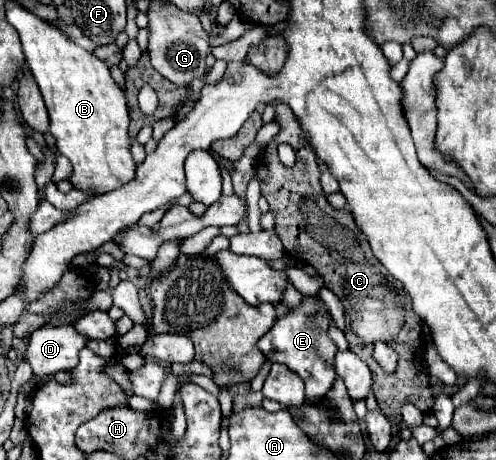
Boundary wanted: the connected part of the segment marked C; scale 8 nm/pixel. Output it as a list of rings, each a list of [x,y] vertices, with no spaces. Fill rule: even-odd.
[[[273,102],[275,104],[275,110],[277,110],[277,116],[275,120],[281,124],[281,130],[279,134],[267,144],[267,150],[265,150],[265,156],[259,164],[259,170],[257,170],[257,178],[261,182],[261,192],[263,196],[267,198],[269,202],[269,210],[275,212],[277,216],[277,222],[275,222],[275,232],[277,236],[281,238],[285,250],[293,256],[297,256],[301,262],[307,262],[311,264],[319,276],[325,278],[325,286],[339,296],[339,300],[343,302],[345,306],[345,322],[347,322],[347,328],[345,328],[345,336],[349,340],[349,350],[355,352],[361,360],[367,362],[367,366],[371,368],[373,372],[373,394],[379,402],[379,408],[385,412],[385,416],[389,418],[389,422],[393,424],[393,442],[397,442],[397,432],[399,432],[399,426],[397,426],[397,418],[401,416],[401,406],[411,402],[415,404],[419,410],[423,412],[431,412],[433,408],[433,402],[435,402],[435,390],[433,390],[433,382],[429,378],[429,372],[425,370],[425,364],[421,362],[423,358],[423,344],[421,344],[421,328],[423,328],[423,322],[419,320],[419,316],[415,316],[413,308],[411,308],[411,298],[409,294],[405,292],[405,288],[389,276],[389,272],[383,268],[383,264],[379,264],[367,244],[367,238],[363,236],[363,232],[359,232],[359,226],[355,224],[355,218],[351,216],[351,210],[349,208],[343,208],[343,210],[335,210],[323,190],[321,190],[321,184],[319,184],[319,164],[317,164],[317,156],[315,156],[315,150],[313,146],[309,144],[309,140],[305,138],[303,130],[301,130],[301,124],[299,120],[295,120],[295,114],[293,110],[285,104],[285,102]],[[281,142],[287,142],[293,146],[295,150],[295,156],[297,156],[297,162],[293,168],[285,168],[277,156],[277,144]],[[381,340],[385,344],[389,344],[391,348],[397,350],[399,354],[399,366],[393,374],[385,374],[377,362],[371,358],[371,352],[373,352],[373,344]]]

